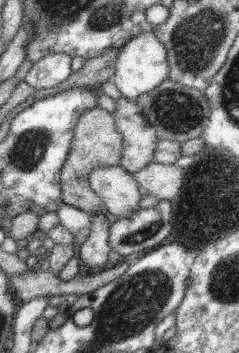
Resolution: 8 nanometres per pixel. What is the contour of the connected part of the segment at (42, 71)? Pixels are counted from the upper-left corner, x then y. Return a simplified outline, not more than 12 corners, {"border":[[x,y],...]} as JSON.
{"border":[[67,53],[35,61],[23,81],[35,91],[72,73]]}

